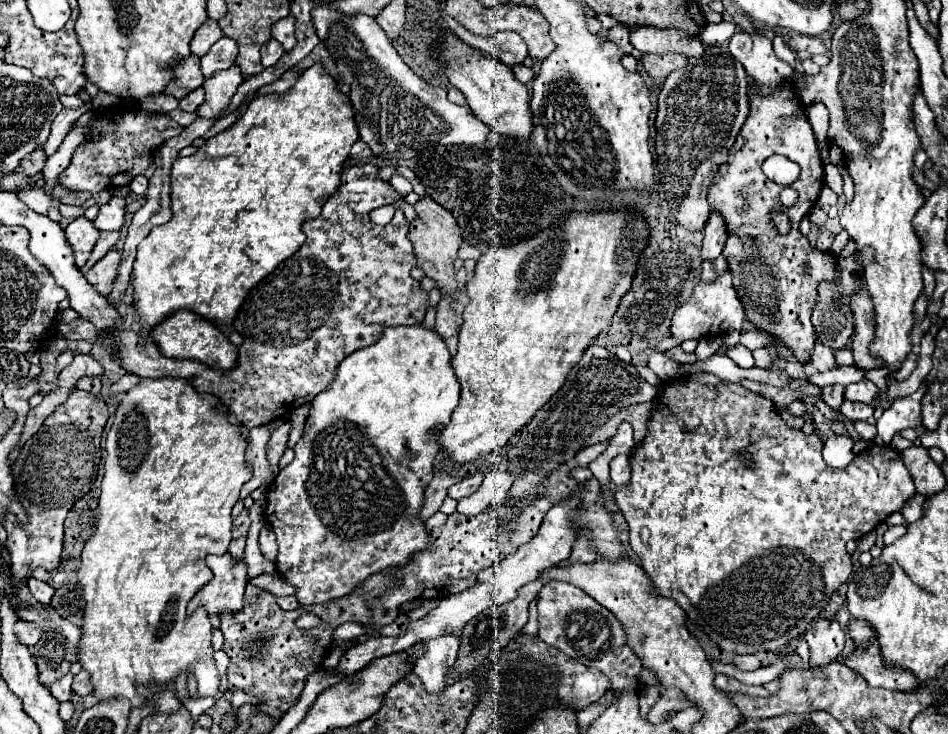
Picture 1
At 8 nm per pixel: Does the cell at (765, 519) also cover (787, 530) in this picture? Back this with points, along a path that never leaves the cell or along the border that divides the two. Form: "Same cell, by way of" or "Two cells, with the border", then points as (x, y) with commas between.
Same cell, by way of (778, 517)

